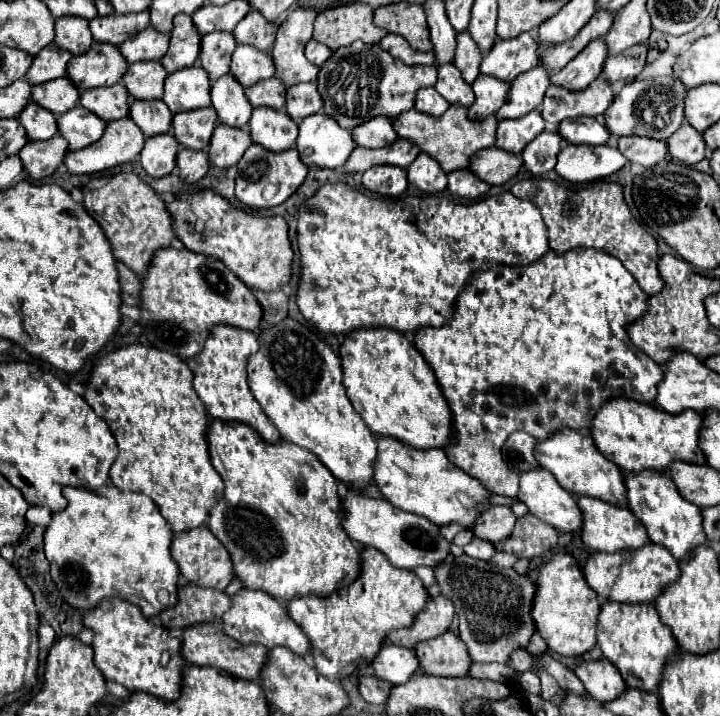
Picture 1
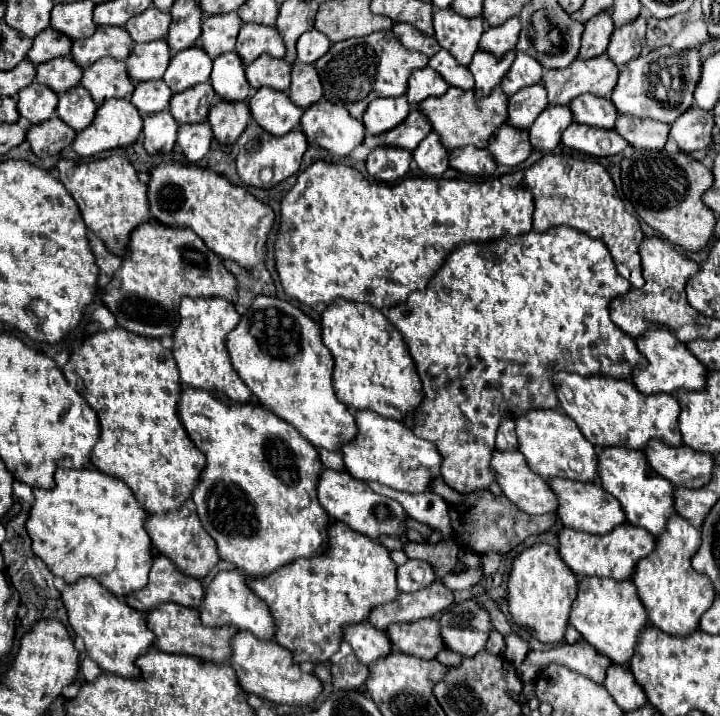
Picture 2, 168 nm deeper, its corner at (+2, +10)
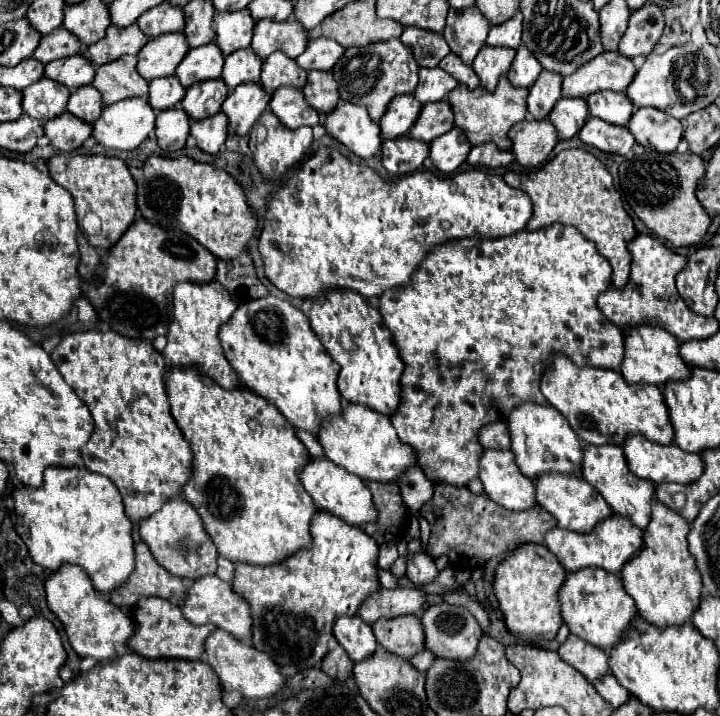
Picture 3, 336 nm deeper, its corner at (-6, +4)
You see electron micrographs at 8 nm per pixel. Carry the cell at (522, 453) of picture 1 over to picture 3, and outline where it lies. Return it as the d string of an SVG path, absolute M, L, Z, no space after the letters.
M503 421L487 423L479 429L479 443L485 449L509 449L509 435L507 435L507 425Z

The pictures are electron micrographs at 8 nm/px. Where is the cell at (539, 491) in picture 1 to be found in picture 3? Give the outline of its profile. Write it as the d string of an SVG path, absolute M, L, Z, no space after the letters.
M485 449L479 459L479 481L483 483L485 495L497 505L509 511L525 511L527 507L535 507L535 483L525 475L519 475L519 467L515 467L515 457L511 451L501 449Z

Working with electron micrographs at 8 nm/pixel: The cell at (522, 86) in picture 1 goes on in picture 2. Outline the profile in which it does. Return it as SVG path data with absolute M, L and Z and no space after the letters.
M517 51L517 57L515 57L509 73L501 81L501 89L507 97L511 97L523 87L531 87L535 83L541 83L541 73L543 73L543 67L539 65L537 59L529 57L523 51Z

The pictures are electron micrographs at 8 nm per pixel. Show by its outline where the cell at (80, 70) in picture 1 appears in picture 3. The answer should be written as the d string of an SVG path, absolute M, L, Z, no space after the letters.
M137 23L129 27L111 25L107 29L107 35L99 43L93 43L85 55L95 67L99 67L103 63L119 59L121 55L137 55L147 41L149 37L139 29Z

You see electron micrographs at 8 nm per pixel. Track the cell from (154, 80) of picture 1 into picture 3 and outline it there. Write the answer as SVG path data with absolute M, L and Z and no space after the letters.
M165 33L153 37L137 55L137 71L147 81L153 81L157 77L169 77L175 73L187 51L189 47L183 33Z

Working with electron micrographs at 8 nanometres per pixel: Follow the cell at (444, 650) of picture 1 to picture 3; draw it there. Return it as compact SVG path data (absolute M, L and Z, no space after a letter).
M399 615L393 619L377 619L373 625L373 635L377 643L399 655L411 659L411 655L423 651L423 627L417 615Z

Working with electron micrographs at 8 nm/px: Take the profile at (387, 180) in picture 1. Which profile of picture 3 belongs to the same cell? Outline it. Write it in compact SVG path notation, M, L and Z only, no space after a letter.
M409 135L385 139L381 149L381 161L389 175L407 175L421 169L427 155L429 145Z

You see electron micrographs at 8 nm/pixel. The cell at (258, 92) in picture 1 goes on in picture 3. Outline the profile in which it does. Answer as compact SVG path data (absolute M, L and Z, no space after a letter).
M275 51L271 57L263 61L261 83L269 95L281 85L303 89L305 81L307 81L307 71L299 69L297 63L291 57L287 57L283 51Z

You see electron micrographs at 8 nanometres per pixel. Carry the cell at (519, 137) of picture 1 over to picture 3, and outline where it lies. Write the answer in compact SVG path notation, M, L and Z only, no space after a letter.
M543 69L539 79L529 87L527 109L533 119L547 119L553 105L561 99L561 81L559 73Z

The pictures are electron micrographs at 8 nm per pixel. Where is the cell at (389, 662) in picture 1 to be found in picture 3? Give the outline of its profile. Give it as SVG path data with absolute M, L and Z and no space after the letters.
M357 615L337 617L333 625L333 635L339 641L339 645L347 651L351 661L367 659L377 649L371 627L363 623L363 619L359 619Z

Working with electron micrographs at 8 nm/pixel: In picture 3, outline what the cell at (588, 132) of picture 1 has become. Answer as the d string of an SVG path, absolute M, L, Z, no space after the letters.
M597 91L587 97L587 105L593 117L613 125L627 125L635 109L631 99L619 91Z

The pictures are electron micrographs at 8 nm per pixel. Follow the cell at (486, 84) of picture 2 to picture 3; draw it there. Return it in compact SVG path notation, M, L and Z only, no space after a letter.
M485 45L473 61L473 69L479 75L481 85L489 91L495 89L499 83L499 77L509 71L513 57L515 57L515 49L511 47Z

